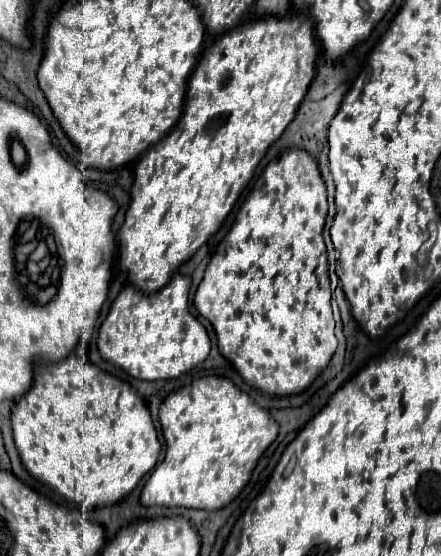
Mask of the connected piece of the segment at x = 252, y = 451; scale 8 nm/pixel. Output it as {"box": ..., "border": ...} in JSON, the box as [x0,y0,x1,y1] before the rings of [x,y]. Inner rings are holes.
{"box":[143,376,279,510],"border":[[[203,376],[189,386],[175,390],[163,400],[159,410],[159,422],[167,448],[163,462],[153,470],[143,488],[143,506],[185,506],[217,510],[229,504],[247,484],[259,456],[275,440],[279,430],[277,422],[267,410],[259,408],[243,390],[239,390],[229,378],[223,376]]]}

